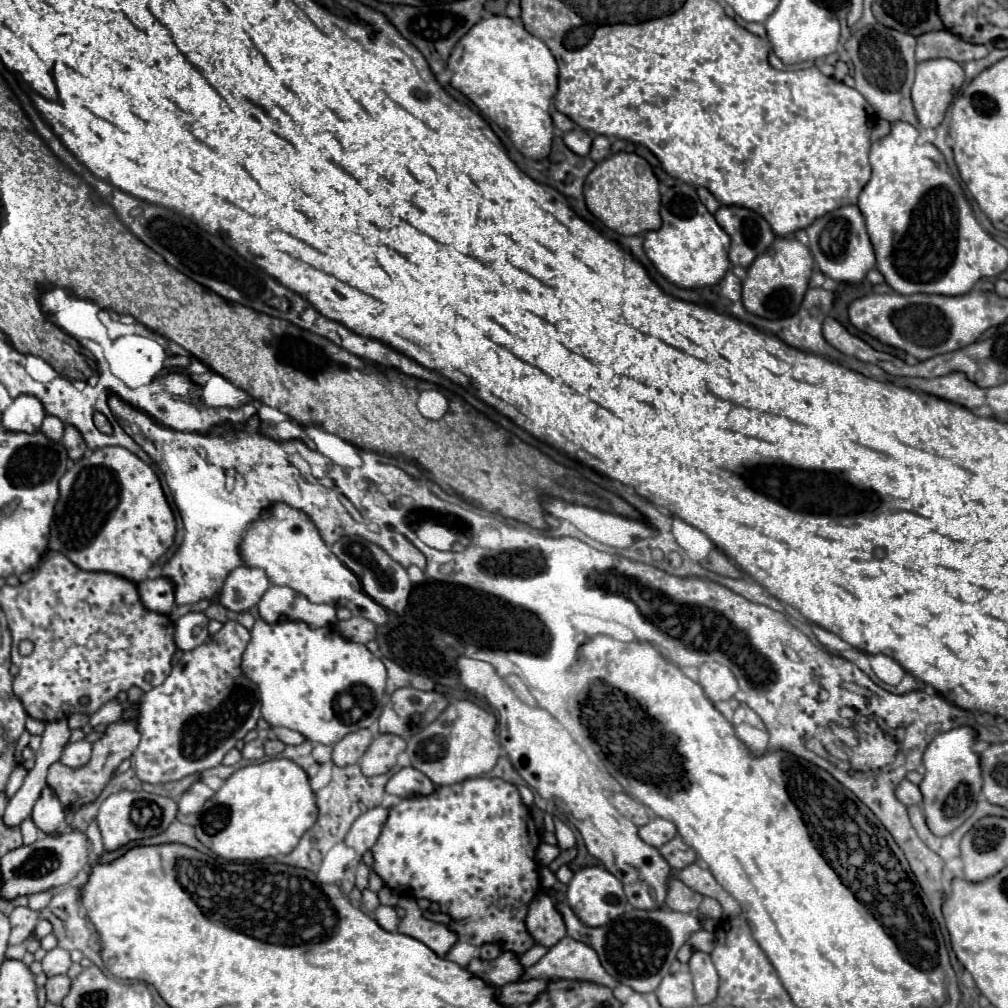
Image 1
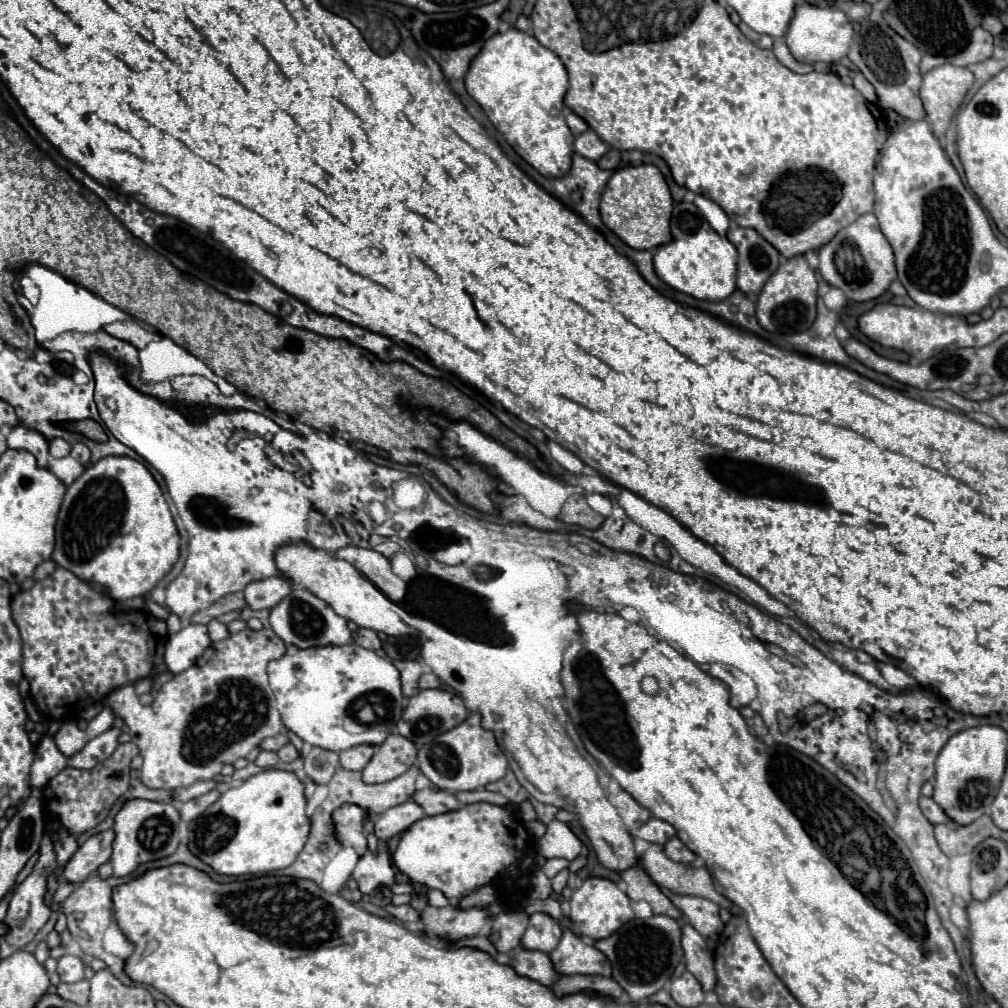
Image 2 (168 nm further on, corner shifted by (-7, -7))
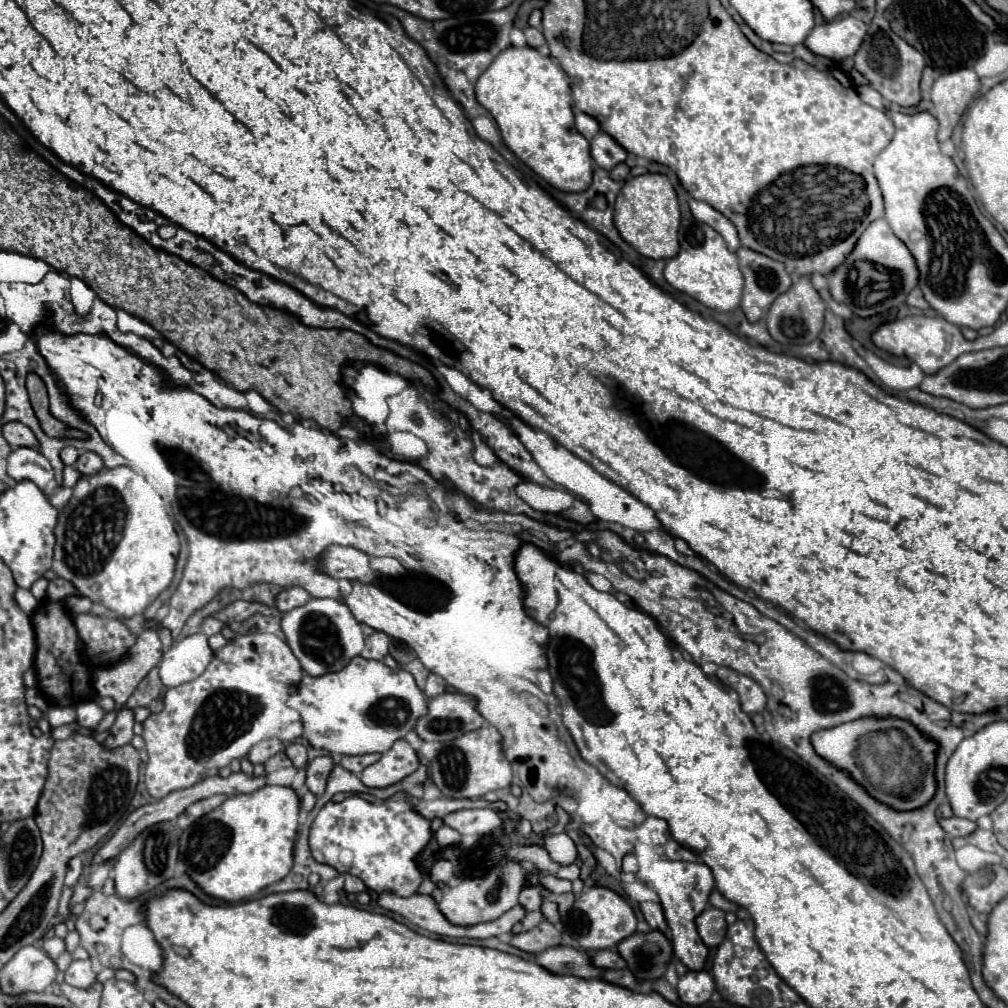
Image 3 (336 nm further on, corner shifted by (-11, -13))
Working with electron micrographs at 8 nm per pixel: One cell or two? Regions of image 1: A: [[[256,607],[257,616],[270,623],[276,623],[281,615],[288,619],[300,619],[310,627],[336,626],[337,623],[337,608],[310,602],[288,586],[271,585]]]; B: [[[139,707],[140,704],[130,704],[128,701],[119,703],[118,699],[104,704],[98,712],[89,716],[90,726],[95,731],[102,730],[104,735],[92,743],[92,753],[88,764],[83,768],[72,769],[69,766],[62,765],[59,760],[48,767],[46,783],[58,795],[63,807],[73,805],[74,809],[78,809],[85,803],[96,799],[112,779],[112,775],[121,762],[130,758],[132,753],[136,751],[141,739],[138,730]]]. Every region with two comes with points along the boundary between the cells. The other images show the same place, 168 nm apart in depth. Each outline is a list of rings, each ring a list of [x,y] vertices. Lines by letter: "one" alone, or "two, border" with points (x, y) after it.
A: one
B: two, border (129, 703), (121, 712), (120, 719), (117, 722), (111, 721), (101, 729)

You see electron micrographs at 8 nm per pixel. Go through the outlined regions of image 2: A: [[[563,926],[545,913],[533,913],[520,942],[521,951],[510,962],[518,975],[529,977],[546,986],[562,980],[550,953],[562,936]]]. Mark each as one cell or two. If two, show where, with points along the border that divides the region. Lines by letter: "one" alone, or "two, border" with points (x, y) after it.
A: two, border (522, 948), (542, 950), (549, 954)

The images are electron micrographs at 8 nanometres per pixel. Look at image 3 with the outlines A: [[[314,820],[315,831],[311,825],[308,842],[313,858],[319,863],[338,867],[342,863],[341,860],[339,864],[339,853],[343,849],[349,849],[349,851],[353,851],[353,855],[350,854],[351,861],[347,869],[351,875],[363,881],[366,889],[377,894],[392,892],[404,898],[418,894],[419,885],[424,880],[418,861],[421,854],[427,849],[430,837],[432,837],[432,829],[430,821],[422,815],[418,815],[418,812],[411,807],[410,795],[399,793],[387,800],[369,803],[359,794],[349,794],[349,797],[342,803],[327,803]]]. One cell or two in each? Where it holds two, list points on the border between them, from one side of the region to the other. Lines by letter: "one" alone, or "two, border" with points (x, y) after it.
A: one

